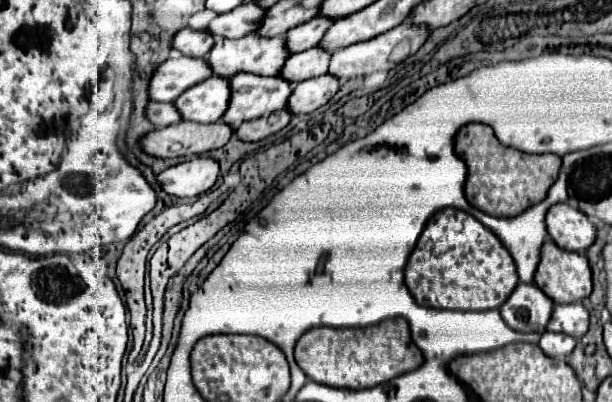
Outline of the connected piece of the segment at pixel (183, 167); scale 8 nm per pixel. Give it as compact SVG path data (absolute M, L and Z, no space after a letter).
M195 156L157 174L161 188L175 198L195 198L207 192L219 176L219 164L213 158Z

